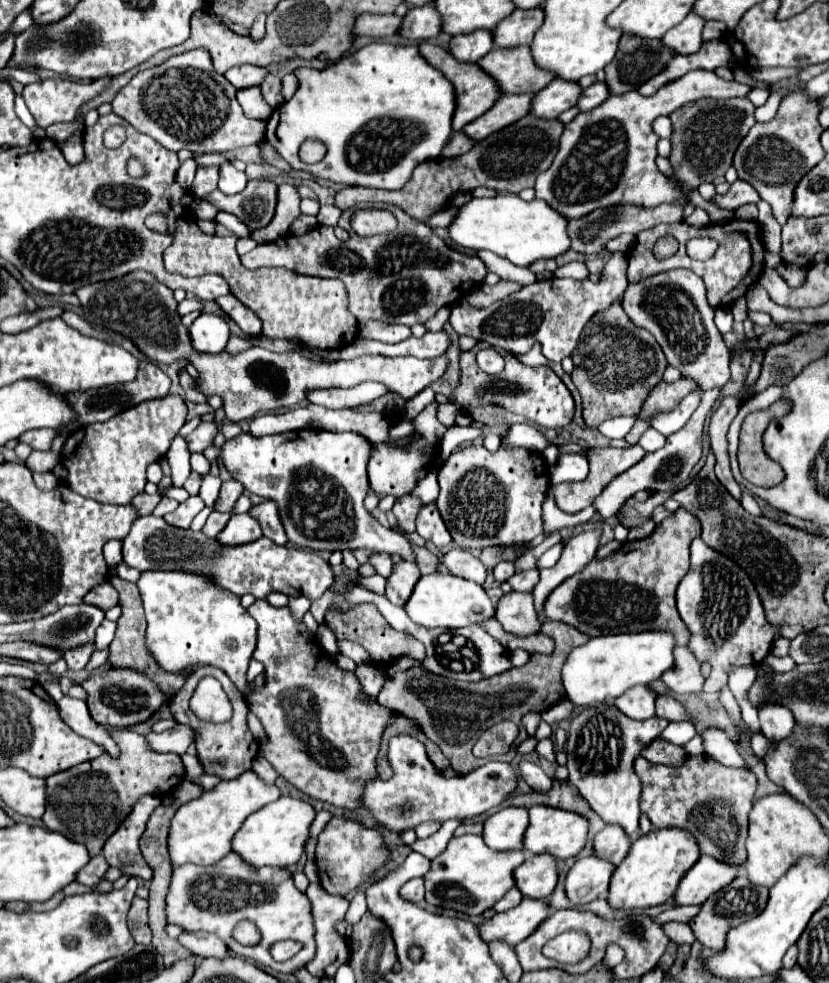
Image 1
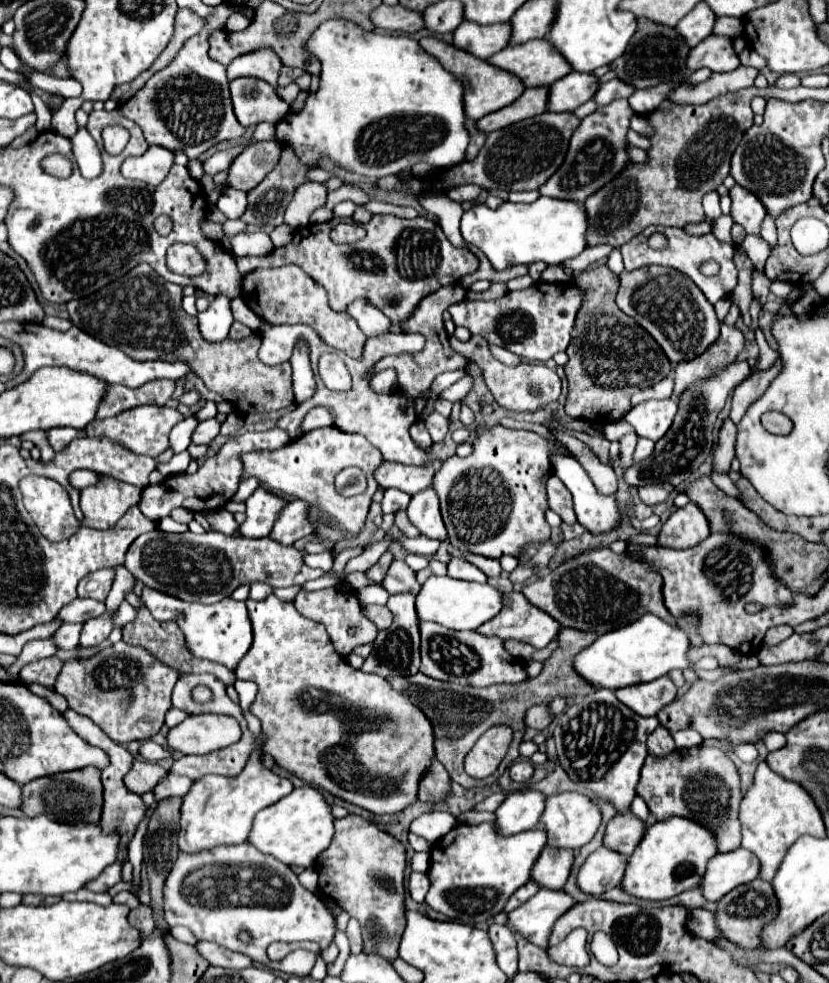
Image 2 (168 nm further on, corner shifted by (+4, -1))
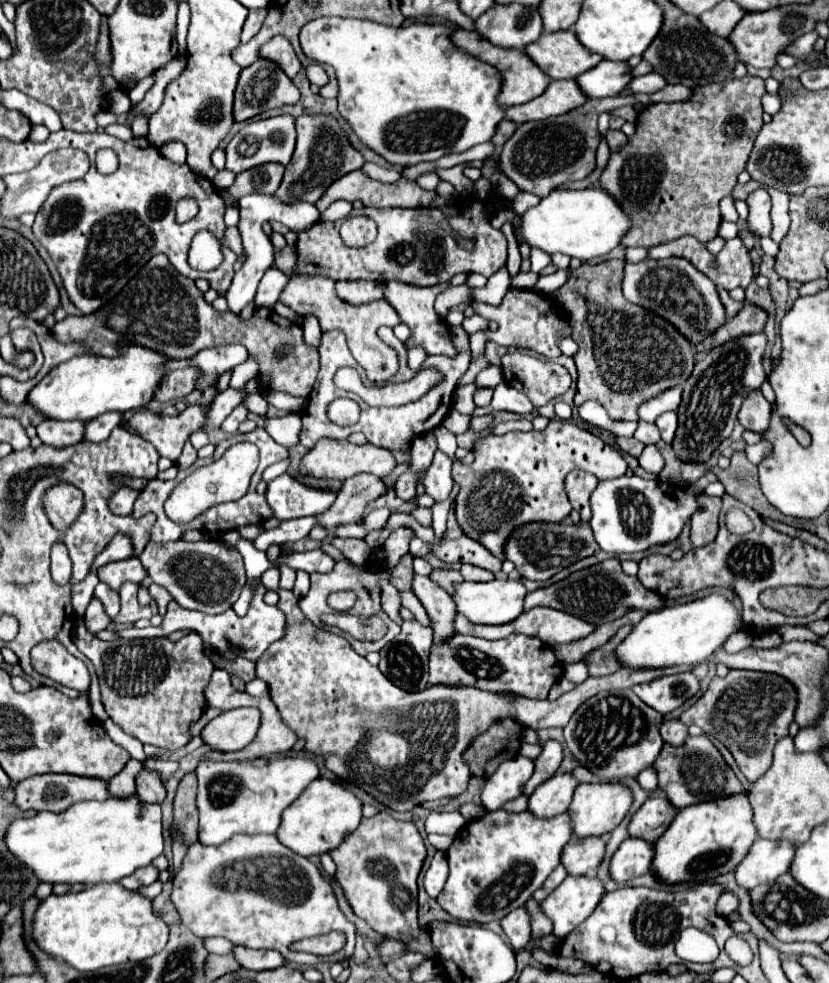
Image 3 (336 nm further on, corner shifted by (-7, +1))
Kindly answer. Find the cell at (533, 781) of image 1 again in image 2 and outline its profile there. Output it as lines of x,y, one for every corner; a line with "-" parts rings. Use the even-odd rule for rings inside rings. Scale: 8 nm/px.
516,761
510,767
510,779
516,783
528,783
534,775
534,767
530,761

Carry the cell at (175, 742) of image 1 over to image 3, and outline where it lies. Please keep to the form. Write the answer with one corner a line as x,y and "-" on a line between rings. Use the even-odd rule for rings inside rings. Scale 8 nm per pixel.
255,707
231,709
215,717
203,731
201,739
217,751
239,751
247,747
261,727
261,713

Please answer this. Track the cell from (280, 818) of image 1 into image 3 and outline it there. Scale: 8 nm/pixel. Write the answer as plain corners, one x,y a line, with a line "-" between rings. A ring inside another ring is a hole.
317,777
305,791
303,795
293,801
285,813
283,813
283,821
281,827
277,831
277,839
289,847
291,851
303,855
303,857
311,857
311,855
321,855
321,853
329,853
335,847
339,847
339,843
353,831
359,827
363,815
361,815
361,799
357,799
349,789
345,789
343,785
339,785
333,779
327,777

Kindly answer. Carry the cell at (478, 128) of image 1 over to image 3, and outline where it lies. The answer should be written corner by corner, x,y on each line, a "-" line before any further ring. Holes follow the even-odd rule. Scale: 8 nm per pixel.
575,79
567,81
553,81
543,95
537,99
525,103
525,105
515,105
505,111
505,117
515,121
515,123
525,123
525,121
543,121
553,115
569,113
581,103
587,101
587,95
583,95
581,87
577,85

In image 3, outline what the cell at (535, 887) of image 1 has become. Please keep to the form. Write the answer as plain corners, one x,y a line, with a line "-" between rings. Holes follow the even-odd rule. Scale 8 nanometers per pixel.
575,837
563,849
561,865
567,867
569,875
593,877
603,857
605,857
605,839
603,837
589,837
589,839

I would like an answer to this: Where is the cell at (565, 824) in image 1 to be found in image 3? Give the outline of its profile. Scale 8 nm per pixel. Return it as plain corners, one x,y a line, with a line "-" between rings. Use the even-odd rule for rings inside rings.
581,783
575,789
573,801
569,805
569,815
573,821
573,831
579,837
589,837
589,835
607,835
611,833
627,815
629,807
633,803
633,791
625,783

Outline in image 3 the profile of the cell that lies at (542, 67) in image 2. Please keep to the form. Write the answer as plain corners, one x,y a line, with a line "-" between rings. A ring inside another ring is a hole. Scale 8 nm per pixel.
573,29
543,33
535,43
525,47
525,53
551,79
575,79
603,61
601,55
593,55
591,51
585,51
581,43
577,43

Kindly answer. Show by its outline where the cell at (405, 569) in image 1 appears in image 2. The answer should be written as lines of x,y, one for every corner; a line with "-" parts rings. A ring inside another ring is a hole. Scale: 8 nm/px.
396,593
390,595
386,607
394,615
394,623
390,625
388,631
380,631
372,653
366,657
362,671
364,673
376,673
380,677
390,677
390,675
414,675
418,673
420,667
420,633
418,633
418,617
414,609
414,595
412,593

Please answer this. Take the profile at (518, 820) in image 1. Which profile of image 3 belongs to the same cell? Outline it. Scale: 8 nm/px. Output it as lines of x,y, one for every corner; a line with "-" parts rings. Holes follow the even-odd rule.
571,773
553,775
529,797
529,811
537,817
555,817
559,813
565,813
577,785
579,781
573,779

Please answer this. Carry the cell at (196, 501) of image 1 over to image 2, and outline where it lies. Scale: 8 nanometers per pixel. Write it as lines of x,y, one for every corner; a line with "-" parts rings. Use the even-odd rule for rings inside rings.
164,517
162,521
158,521
158,529
166,531
166,533
186,533
186,531
188,531
188,525
184,525
184,523
176,523
174,519

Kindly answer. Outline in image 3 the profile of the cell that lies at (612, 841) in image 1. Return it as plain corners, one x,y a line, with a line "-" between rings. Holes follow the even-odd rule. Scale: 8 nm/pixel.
651,795
633,815
629,823
629,835
649,839
651,843
655,843
665,833
665,823
669,827
675,815
677,809
665,799
665,795

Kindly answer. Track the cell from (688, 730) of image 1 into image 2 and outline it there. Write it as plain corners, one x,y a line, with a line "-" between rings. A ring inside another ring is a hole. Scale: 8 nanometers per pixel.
682,729
682,731
676,731
676,733
672,733
672,737
674,737
674,741
676,741
676,749
682,749
682,747
688,749
688,747
694,747
694,745
702,743
700,733
694,731
694,729

